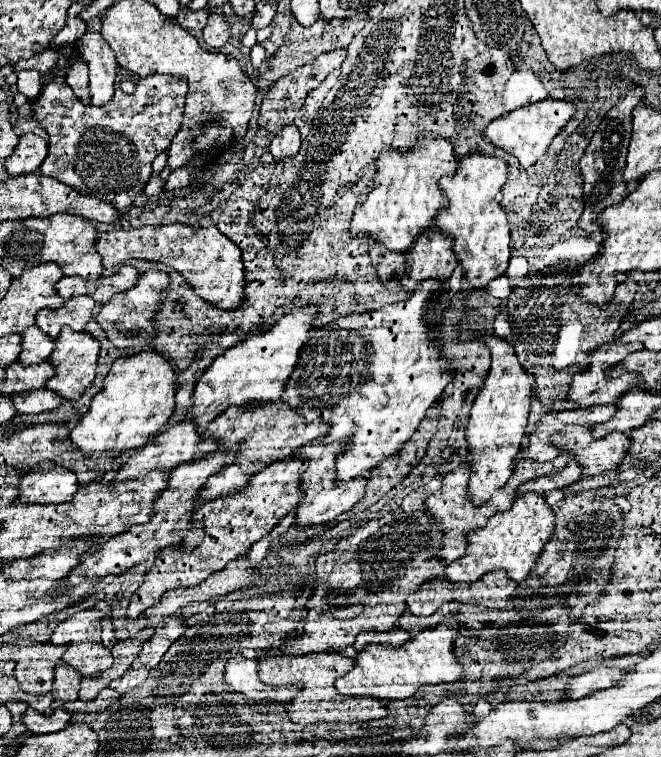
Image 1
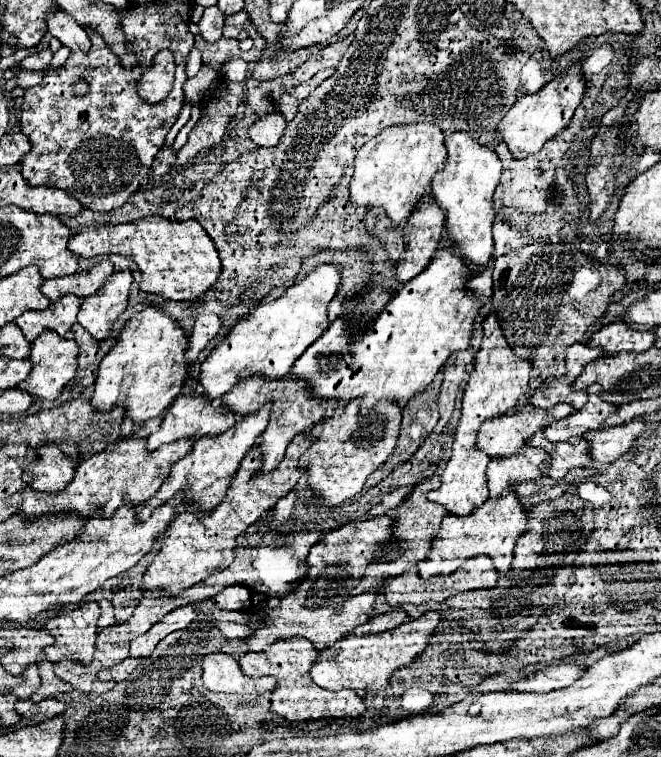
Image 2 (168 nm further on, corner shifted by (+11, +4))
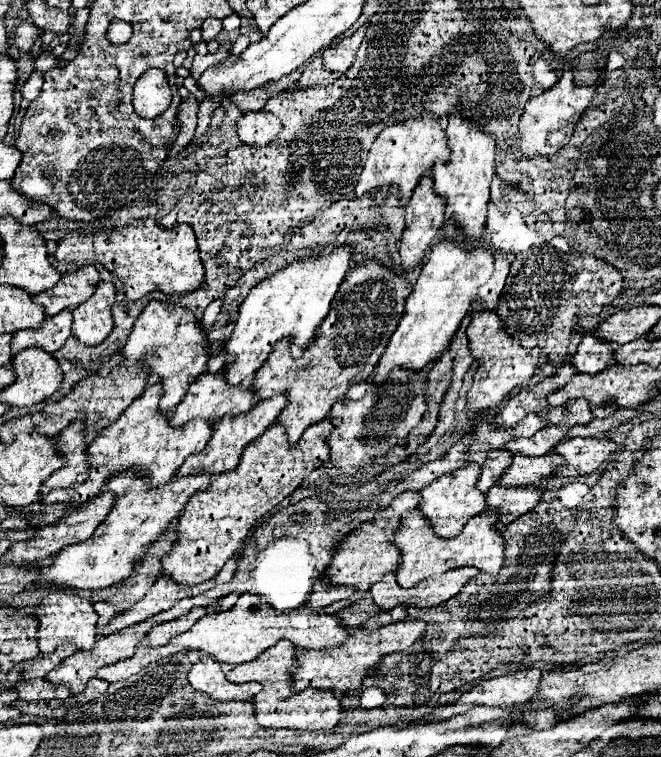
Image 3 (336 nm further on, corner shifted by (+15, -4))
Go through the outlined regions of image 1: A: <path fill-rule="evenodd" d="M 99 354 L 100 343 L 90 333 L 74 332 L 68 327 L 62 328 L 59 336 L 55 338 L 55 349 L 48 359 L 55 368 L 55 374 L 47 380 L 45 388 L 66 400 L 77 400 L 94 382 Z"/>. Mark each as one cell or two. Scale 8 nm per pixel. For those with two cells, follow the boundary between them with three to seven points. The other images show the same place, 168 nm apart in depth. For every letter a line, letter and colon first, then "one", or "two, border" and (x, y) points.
A: one

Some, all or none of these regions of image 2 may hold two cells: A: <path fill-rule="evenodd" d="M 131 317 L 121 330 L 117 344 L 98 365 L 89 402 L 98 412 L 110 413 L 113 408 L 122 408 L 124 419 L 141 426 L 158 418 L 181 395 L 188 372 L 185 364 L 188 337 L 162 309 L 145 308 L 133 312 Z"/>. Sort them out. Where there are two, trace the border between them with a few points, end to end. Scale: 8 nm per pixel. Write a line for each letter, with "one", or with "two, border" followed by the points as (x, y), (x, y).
A: one

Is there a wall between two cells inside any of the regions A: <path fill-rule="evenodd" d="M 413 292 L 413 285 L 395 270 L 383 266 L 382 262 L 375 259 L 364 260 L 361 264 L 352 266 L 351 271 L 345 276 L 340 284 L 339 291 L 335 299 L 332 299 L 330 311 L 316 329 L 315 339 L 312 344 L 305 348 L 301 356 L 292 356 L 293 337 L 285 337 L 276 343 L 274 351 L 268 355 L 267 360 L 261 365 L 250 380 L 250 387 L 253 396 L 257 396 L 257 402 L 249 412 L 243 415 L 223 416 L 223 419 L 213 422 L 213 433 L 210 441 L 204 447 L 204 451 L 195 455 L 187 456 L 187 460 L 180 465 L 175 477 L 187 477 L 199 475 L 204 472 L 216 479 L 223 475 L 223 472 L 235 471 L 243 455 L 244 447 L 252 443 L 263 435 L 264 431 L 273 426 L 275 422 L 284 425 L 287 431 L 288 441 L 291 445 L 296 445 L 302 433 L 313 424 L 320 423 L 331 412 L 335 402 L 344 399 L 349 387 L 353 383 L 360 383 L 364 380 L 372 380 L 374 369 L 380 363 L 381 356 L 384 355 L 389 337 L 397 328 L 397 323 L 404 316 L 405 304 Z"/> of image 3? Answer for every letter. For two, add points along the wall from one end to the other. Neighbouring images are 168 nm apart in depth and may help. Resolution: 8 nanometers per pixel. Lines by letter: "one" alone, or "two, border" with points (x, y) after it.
A: two, border (257, 399), (272, 394), (283, 394), (287, 398), (276, 421)

